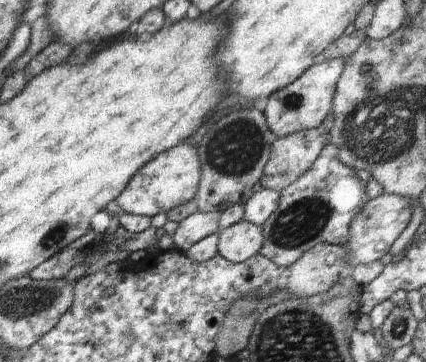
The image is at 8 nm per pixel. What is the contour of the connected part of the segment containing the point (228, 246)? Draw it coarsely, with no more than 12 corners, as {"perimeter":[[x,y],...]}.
{"perimeter":[[239,221],[218,232],[218,253],[239,264],[260,253],[262,225]]}

